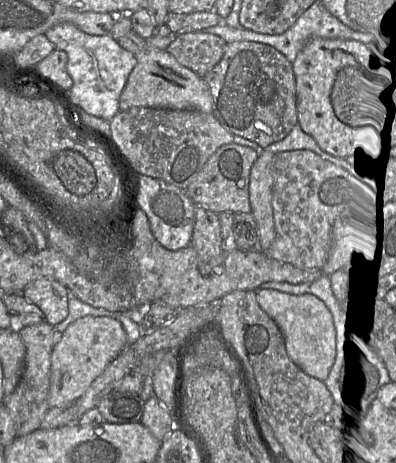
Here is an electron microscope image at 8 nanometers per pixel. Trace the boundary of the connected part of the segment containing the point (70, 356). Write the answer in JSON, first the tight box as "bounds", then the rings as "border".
{"bounds":[48,316,128,405],"border":[[[84,316],[72,322],[52,349],[48,405],[73,404],[128,344],[122,324],[107,316]]]}

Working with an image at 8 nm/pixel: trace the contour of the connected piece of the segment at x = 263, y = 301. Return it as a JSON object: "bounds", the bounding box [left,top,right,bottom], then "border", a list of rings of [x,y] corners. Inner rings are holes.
{"bounds":[257,289,339,385],"border":[[[266,289],[257,290],[257,302],[280,329],[289,359],[309,377],[330,385],[339,364],[339,347],[333,317],[326,305],[311,294],[295,296]]]}

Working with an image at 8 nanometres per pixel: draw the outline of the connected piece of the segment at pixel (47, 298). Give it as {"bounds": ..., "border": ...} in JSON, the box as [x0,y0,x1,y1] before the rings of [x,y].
{"bounds":[22,278,69,326],"border":[[[39,278],[27,285],[22,295],[41,309],[44,320],[52,326],[69,313],[68,289],[55,279]]]}

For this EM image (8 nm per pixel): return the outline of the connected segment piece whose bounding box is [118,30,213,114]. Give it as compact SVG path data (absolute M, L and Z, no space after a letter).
M133 30L118 40L119 45L131 52L137 63L131 71L119 98L119 110L148 107L168 110L197 110L213 114L213 98L207 83L190 69L180 65L166 50L148 46L145 39Z

